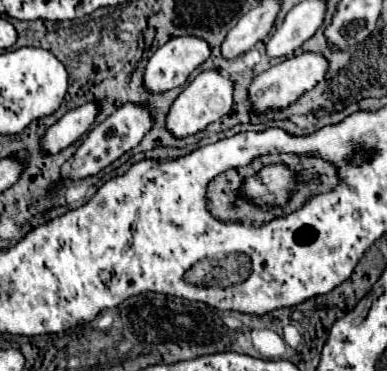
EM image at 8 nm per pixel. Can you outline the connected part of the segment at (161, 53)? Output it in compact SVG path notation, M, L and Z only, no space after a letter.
M175 37L153 53L143 73L143 85L155 95L181 87L207 57L209 47L203 39Z

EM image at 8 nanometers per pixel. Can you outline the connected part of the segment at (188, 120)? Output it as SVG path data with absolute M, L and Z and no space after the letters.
M203 71L173 101L173 105L167 113L167 119L165 119L165 129L177 139L195 135L195 133L203 131L209 123L213 123L229 113L229 109L233 105L231 97L233 97L233 81L229 77L221 75L219 71Z

